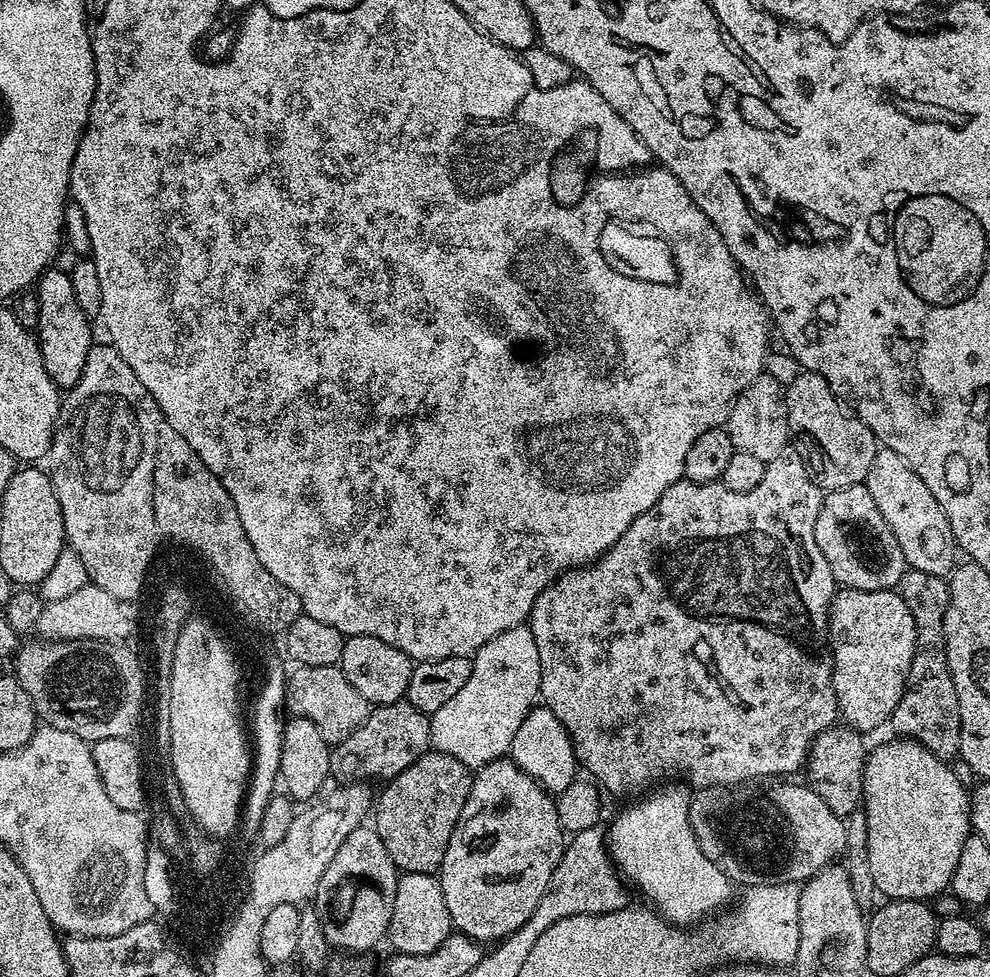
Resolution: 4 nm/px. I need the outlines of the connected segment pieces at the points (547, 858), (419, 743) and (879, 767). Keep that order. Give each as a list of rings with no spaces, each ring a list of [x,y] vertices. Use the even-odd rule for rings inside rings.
[[[511,758],[490,761],[489,764],[475,769],[470,794],[466,798],[466,806],[462,806],[462,814],[454,826],[454,834],[450,834],[446,854],[442,858],[438,869],[438,879],[442,886],[442,898],[446,898],[446,910],[450,910],[452,927],[459,935],[468,936],[471,940],[481,942],[489,942],[488,940],[499,942],[518,931],[528,921],[530,914],[534,914],[539,900],[542,899],[542,894],[546,894],[546,890],[550,886],[550,874],[554,874],[554,866],[558,866],[566,843],[566,836],[560,827],[559,815],[556,813],[556,803],[557,801],[553,799],[547,789],[530,774],[522,771]]]
[[[407,698],[393,704],[381,704],[373,707],[368,716],[340,744],[331,749],[332,757],[328,771],[333,781],[344,784],[361,782],[387,782],[392,777],[402,774],[406,766],[418,762],[422,754],[429,751],[431,742],[431,722],[429,713],[420,712]]]
[[[892,738],[889,744],[880,744],[876,749],[867,753],[864,762],[864,798],[862,813],[864,812],[864,832],[868,835],[868,876],[872,884],[888,900],[922,900],[931,901],[939,897],[951,885],[952,875],[958,866],[958,854],[962,854],[962,842],[970,835],[970,796],[964,792],[964,784],[948,769],[949,765],[940,760],[926,746],[916,740],[907,738]]]

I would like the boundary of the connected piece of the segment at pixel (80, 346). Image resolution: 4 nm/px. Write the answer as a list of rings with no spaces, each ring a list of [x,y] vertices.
[[[55,266],[43,272],[34,285],[38,298],[38,339],[42,362],[46,366],[46,374],[61,390],[73,388],[82,378],[82,366],[86,366],[86,354],[90,354],[94,337],[92,337],[93,321],[78,306],[78,298],[74,295],[74,282],[71,275],[63,273]]]

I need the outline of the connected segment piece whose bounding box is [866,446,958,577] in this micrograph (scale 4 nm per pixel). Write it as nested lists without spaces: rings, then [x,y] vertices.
[[[880,446],[874,454],[874,463],[870,465],[866,483],[878,510],[882,510],[882,518],[886,518],[886,526],[890,526],[894,538],[898,538],[898,546],[902,546],[905,565],[911,570],[922,570],[926,574],[947,577],[957,563],[956,539],[952,536],[950,522],[942,506],[938,506],[938,498],[934,498],[934,494],[926,490],[926,482],[922,482],[922,478],[918,478],[918,474],[901,456],[894,454],[894,450]]]

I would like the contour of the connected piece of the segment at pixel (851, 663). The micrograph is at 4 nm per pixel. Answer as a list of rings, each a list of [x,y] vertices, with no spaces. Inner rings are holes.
[[[841,587],[828,612],[828,638],[832,650],[834,694],[838,698],[843,723],[861,734],[869,734],[875,728],[887,725],[905,688],[909,687],[910,666],[916,657],[916,623],[910,614],[910,606],[906,606],[896,590],[854,590]]]

